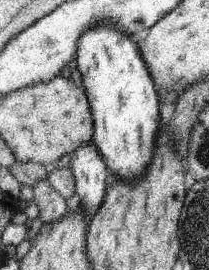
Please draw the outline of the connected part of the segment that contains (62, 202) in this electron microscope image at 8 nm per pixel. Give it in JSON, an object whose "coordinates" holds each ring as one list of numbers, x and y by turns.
{"coordinates":[[49,181,39,182,33,188,33,198,39,207,39,220,43,224,51,224,61,220,65,214,69,214,69,203,51,186]]}

